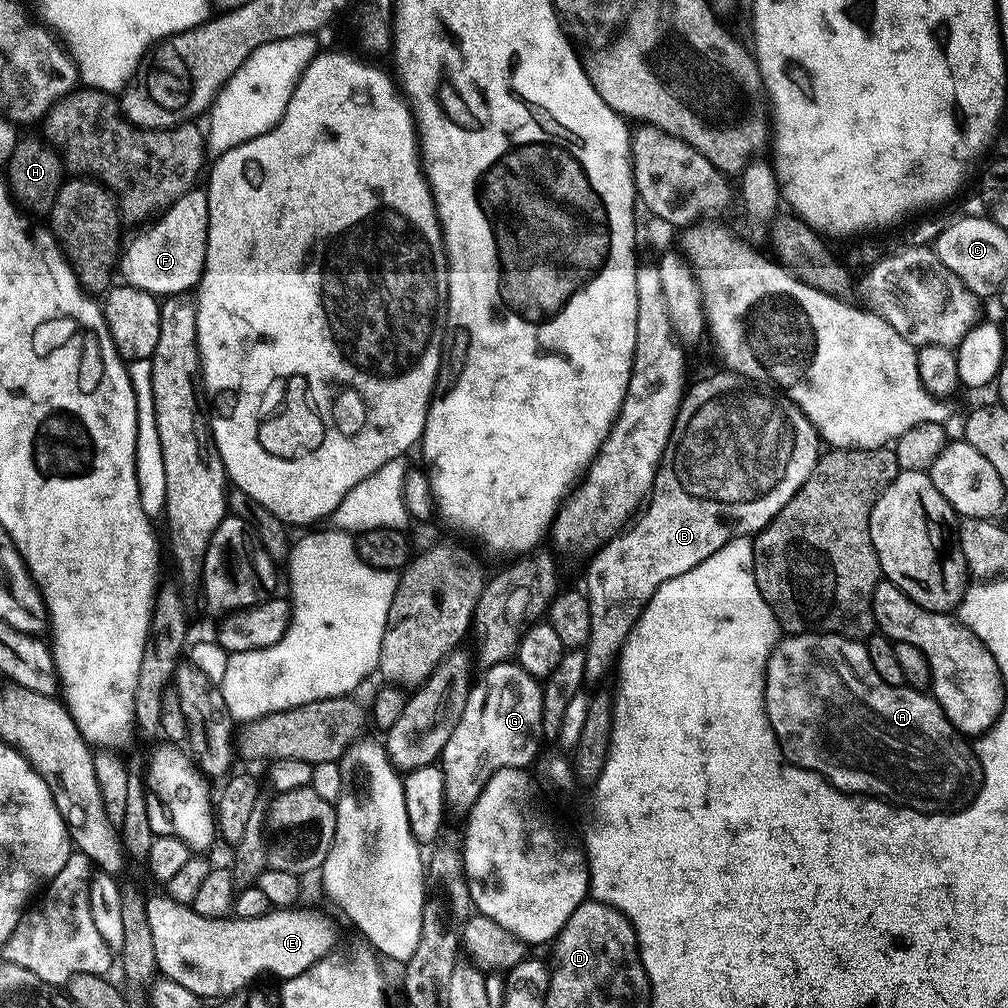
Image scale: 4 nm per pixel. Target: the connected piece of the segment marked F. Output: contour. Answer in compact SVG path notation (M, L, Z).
M193 190L178 198L163 213L162 218L144 231L148 230L149 232L142 233L129 248L127 245L126 251L119 257L119 275L124 275L133 288L142 288L157 298L191 293L204 275L208 245L207 191Z

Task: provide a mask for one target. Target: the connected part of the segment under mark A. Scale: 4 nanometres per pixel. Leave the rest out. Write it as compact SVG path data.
M797 632L777 639L764 671L764 713L767 714L770 726L776 732L776 741L780 744L784 759L789 760L791 764L797 764L800 768L819 772L824 779L842 792L887 800L890 804L901 808L913 808L916 812L943 814L959 812L960 809L967 808L975 799L977 792L980 791L981 761L976 759L973 745L944 717L940 701L936 699L935 695L928 692L919 692L907 686L899 688L882 682L882 678L878 678L878 674L870 662L867 643L851 636L837 636L835 632Z

